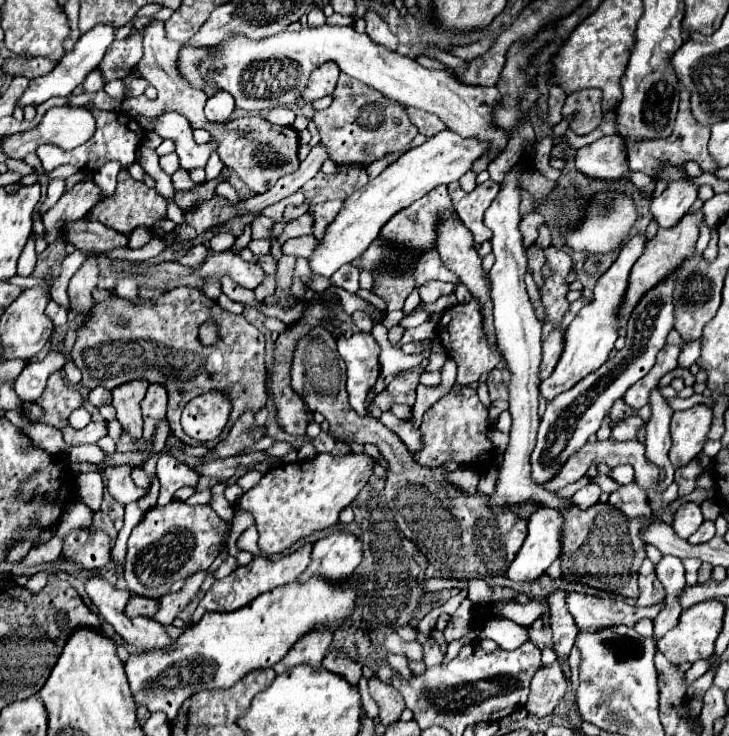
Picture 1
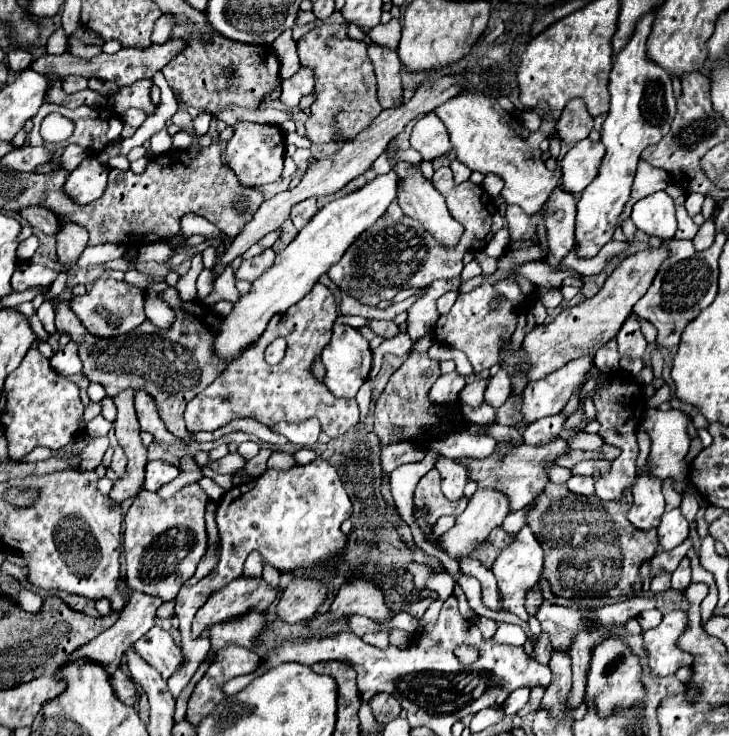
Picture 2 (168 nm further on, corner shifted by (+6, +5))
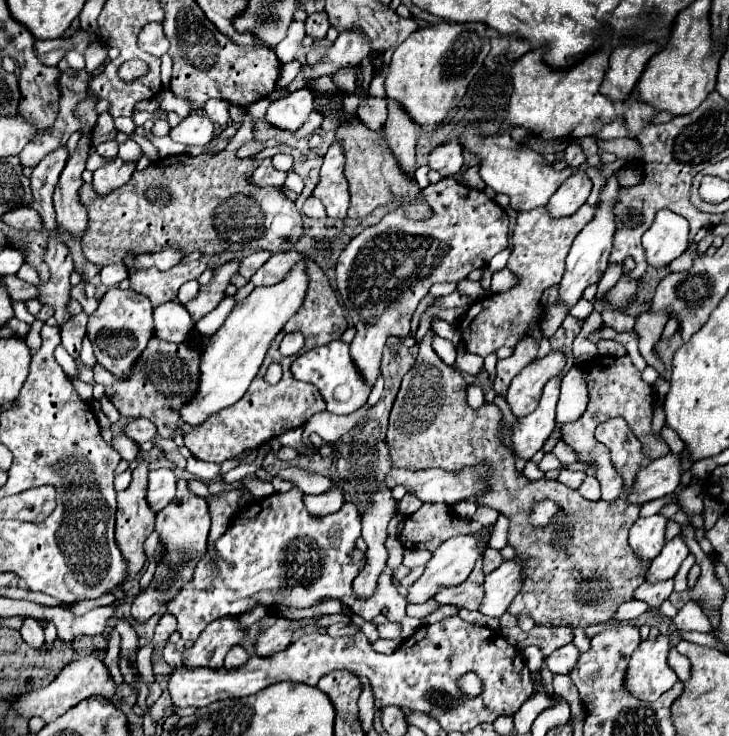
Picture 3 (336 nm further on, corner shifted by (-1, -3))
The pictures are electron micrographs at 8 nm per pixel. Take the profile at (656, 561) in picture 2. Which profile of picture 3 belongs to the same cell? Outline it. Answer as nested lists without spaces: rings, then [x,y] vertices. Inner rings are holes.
[[[673,579],[671,581],[661,581],[657,585],[651,585],[649,581],[645,581],[643,585],[639,585],[633,593],[633,599],[637,601],[645,601],[649,607],[659,607],[673,591]]]

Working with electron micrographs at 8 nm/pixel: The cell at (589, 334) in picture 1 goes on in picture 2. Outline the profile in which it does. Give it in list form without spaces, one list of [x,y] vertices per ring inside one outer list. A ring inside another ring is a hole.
[[[594,355],[578,357],[568,361],[558,371],[550,373],[540,381],[528,383],[522,395],[522,415],[526,423],[532,423],[540,417],[560,413],[566,401],[584,385],[588,371],[594,365]]]

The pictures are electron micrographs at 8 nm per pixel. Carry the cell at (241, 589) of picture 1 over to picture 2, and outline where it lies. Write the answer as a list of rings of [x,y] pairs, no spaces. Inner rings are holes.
[[[238,577],[214,591],[198,609],[192,621],[192,637],[196,639],[208,625],[244,615],[248,609],[264,611],[276,599],[278,589],[270,587],[262,577]]]

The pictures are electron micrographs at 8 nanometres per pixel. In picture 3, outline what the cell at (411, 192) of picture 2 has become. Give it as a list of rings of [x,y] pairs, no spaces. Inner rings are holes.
[[[387,99],[389,105],[389,117],[385,123],[387,141],[391,141],[391,149],[395,149],[395,157],[407,173],[415,173],[415,141],[417,141],[417,127],[411,123],[411,119],[399,109],[397,101]]]

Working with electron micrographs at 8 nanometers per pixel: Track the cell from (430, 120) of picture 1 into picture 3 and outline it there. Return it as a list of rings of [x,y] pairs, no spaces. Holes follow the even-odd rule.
[[[451,141],[447,145],[433,149],[429,155],[429,167],[439,171],[443,177],[455,179],[459,185],[465,185],[465,181],[463,181],[463,149],[459,143]]]

